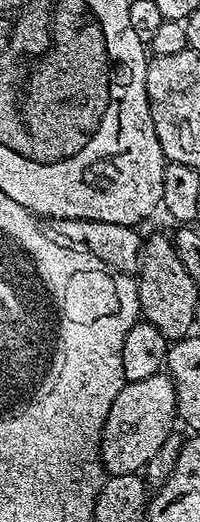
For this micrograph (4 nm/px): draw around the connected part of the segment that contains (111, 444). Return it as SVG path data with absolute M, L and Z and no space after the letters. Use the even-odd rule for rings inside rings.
M167 374L151 375L146 377L146 381L124 383L106 413L104 426L100 428L98 458L101 468L108 475L134 475L143 472L144 466L158 453L166 437L174 431L172 422L175 424L177 419L176 395L173 393L172 383Z

